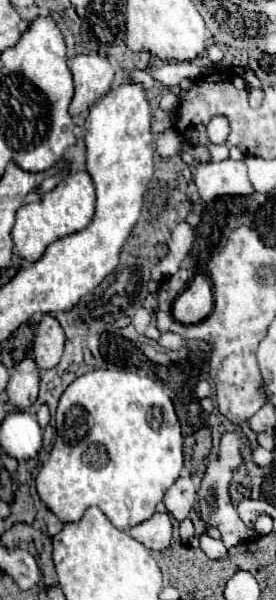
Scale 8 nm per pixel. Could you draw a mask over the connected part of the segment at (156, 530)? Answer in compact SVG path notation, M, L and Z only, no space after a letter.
M154 514L150 520L140 522L128 530L132 538L144 544L148 550L164 550L172 538L172 524L168 514Z

